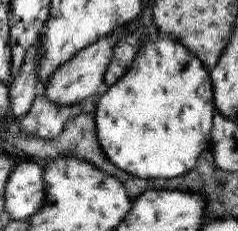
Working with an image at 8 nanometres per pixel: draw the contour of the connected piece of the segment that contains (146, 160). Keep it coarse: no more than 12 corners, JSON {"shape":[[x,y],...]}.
{"shape":[[146,37],[96,105],[104,154],[187,174],[217,113],[203,62]]}

